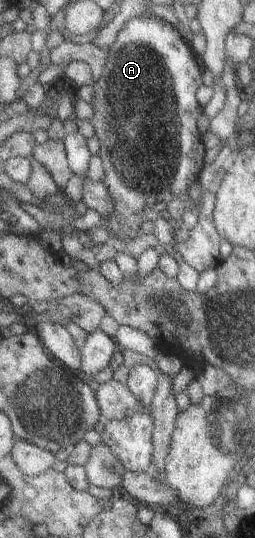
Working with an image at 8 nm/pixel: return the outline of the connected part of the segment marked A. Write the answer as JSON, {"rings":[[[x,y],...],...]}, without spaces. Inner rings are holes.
{"rings":[[[136,16],[122,24],[108,47],[100,78],[92,84],[93,113],[89,120],[100,142],[96,154],[103,166],[101,181],[114,208],[112,216],[101,217],[101,226],[109,238],[128,242],[127,230],[131,224],[132,234],[135,232],[134,223],[145,206],[151,208],[157,202],[180,198],[185,210],[197,210],[198,219],[188,236],[172,246],[198,272],[215,268],[221,261],[218,255],[221,238],[211,216],[215,196],[202,190],[195,203],[186,196],[186,189],[197,180],[204,163],[205,148],[196,125],[202,107],[194,98],[199,86],[202,80],[196,54],[180,33],[157,17]]]}

